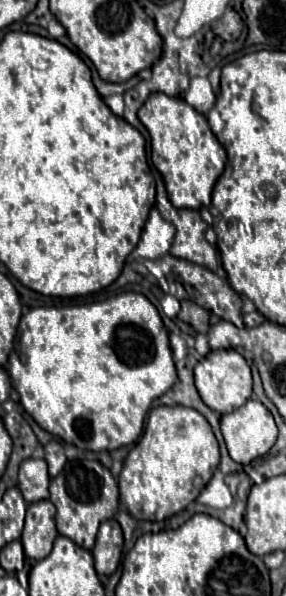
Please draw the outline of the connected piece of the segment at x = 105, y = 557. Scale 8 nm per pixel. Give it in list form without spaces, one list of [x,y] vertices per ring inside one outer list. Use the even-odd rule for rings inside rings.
[[[116,519],[104,521],[98,529],[96,545],[92,549],[94,561],[96,561],[96,571],[98,575],[112,575],[120,563],[122,557],[122,529]]]

